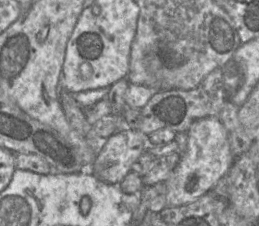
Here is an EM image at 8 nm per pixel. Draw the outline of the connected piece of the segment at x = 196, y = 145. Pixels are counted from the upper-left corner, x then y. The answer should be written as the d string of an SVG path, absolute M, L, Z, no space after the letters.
M205 117L194 121L187 135L187 151L165 181L168 207L186 205L213 191L215 185L228 173L234 163L228 132L219 118Z

